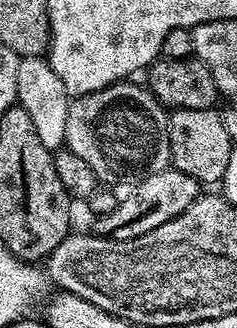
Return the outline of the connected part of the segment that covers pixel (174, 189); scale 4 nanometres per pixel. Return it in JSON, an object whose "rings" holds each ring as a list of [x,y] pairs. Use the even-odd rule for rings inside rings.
{"rings":[[[171,167],[158,171],[146,179],[136,182],[127,190],[128,193],[119,198],[114,207],[106,215],[96,217],[91,232],[97,237],[113,237],[115,241],[138,239],[138,235],[146,235],[150,231],[161,228],[162,223],[170,223],[178,215],[186,211],[201,196],[202,186],[190,175]]]}

